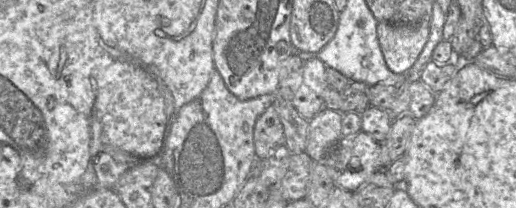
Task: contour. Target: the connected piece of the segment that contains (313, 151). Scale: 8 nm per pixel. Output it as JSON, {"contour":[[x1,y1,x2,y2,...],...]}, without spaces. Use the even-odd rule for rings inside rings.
{"contour":[[326,109,309,120,305,153,314,161,321,161,342,137,342,113]]}

